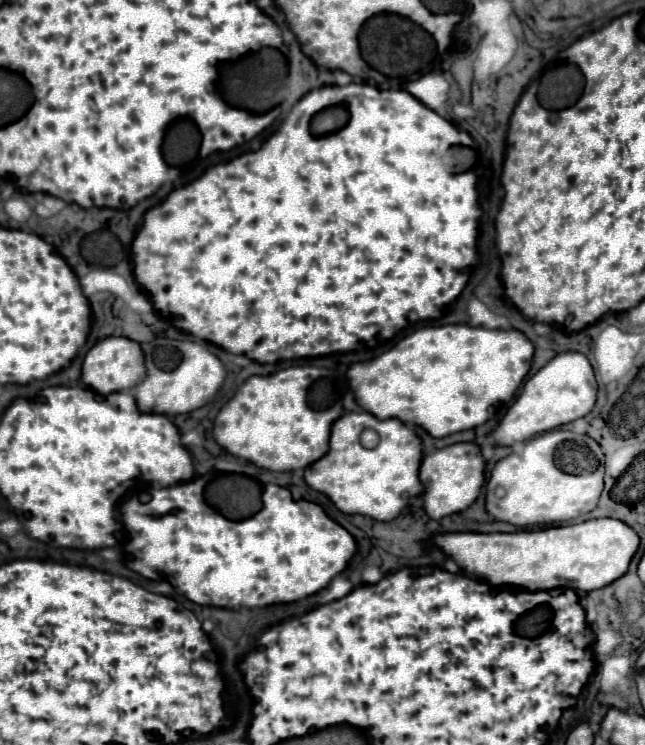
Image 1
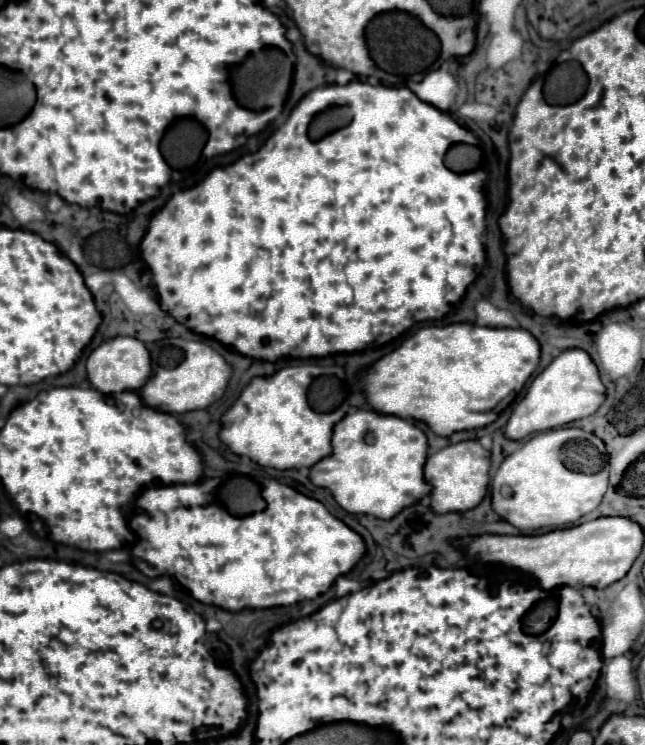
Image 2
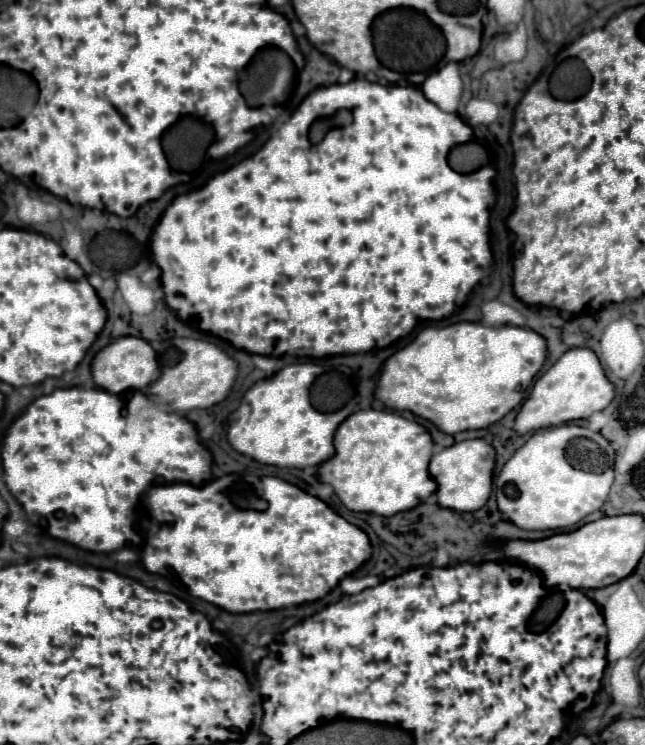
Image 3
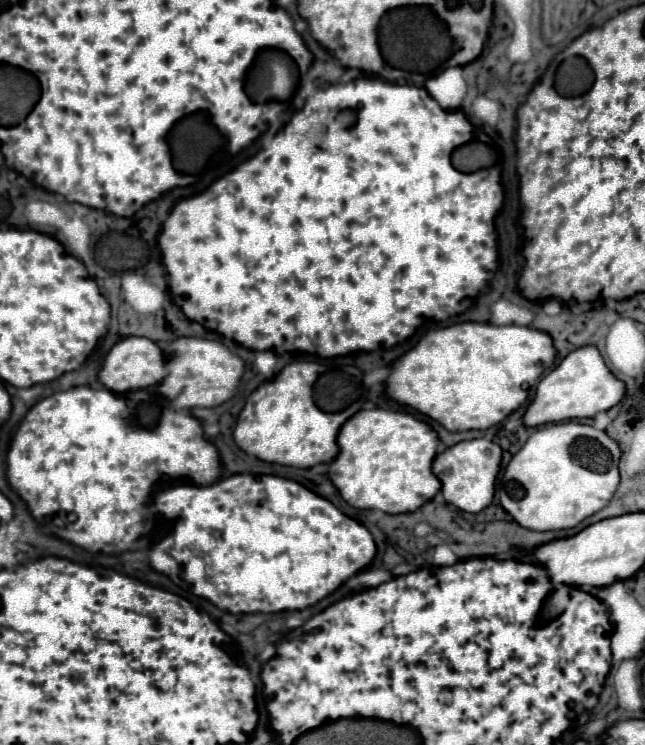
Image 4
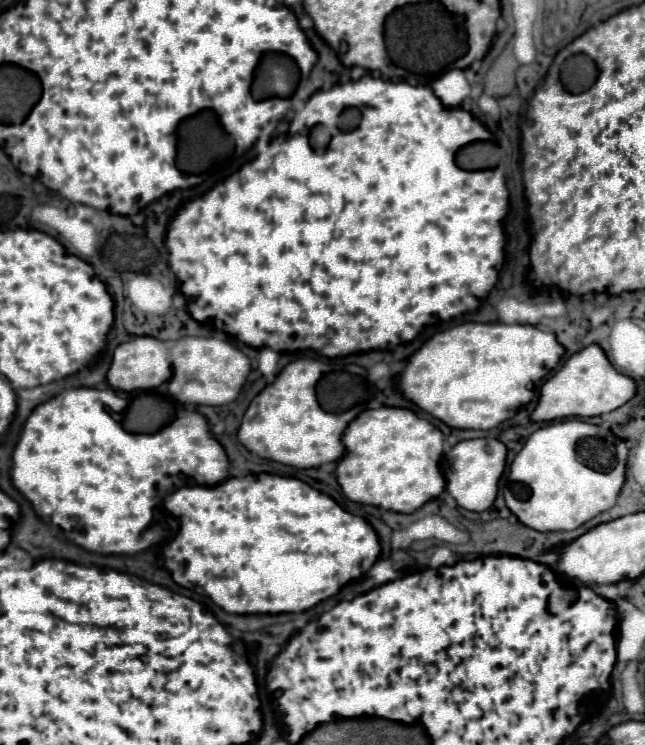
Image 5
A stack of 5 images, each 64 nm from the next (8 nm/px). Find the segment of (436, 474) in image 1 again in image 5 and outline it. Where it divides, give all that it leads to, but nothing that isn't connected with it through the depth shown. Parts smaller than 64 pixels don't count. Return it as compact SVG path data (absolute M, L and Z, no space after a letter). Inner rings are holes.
M494 438L462 440L450 452L446 452L442 470L446 476L446 490L454 496L458 506L474 512L488 510L498 494L498 480L506 468L506 446Z

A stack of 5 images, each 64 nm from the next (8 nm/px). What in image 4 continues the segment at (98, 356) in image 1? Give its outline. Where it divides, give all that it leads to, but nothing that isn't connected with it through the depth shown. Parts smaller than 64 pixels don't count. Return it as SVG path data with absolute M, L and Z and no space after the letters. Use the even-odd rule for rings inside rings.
M136 336L124 338L118 344L114 344L114 348L106 354L100 370L100 382L116 394L158 386L164 380L164 376L166 376L166 362L160 346L150 338L136 338Z

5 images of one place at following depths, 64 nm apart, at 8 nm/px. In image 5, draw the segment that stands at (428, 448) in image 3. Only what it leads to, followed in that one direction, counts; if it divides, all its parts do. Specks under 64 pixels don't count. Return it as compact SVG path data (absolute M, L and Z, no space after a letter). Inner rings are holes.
M384 406L362 412L344 432L348 452L338 462L336 478L346 498L358 504L374 504L384 510L410 514L428 500L438 498L446 480L442 474L444 434L408 408Z

